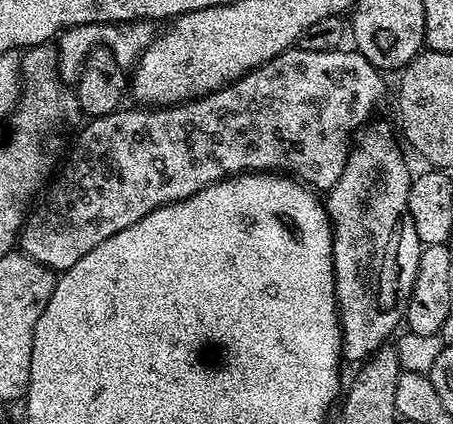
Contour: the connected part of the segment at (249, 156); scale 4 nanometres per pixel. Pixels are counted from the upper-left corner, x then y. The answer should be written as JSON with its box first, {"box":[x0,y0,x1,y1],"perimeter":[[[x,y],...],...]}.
{"box":[20,45,386,273],"perimeter":[[[295,45],[289,51],[272,57],[272,61],[252,69],[246,75],[241,75],[236,82],[230,83],[226,87],[221,87],[218,91],[201,95],[198,99],[190,99],[186,103],[178,103],[174,107],[130,105],[130,108],[127,106],[125,109],[119,109],[107,115],[93,116],[87,122],[90,124],[86,128],[83,126],[77,132],[77,135],[79,134],[78,140],[75,141],[74,148],[70,151],[70,156],[68,156],[69,151],[65,156],[65,159],[67,159],[66,164],[64,164],[65,159],[61,164],[61,167],[63,166],[62,172],[60,172],[60,167],[57,174],[53,176],[52,182],[45,188],[44,194],[41,196],[41,199],[43,198],[42,204],[40,204],[40,199],[37,206],[27,214],[20,232],[20,250],[22,254],[40,261],[45,267],[49,267],[55,273],[67,271],[69,267],[76,265],[76,261],[80,261],[80,257],[84,257],[84,253],[92,253],[92,249],[96,249],[96,245],[100,245],[100,241],[108,241],[108,237],[120,233],[120,229],[128,229],[128,225],[136,225],[136,221],[140,221],[140,217],[152,213],[157,207],[192,197],[200,189],[204,189],[213,183],[219,183],[220,180],[232,175],[241,175],[243,173],[285,173],[305,183],[307,187],[315,192],[329,193],[336,185],[336,181],[340,181],[340,173],[344,173],[346,158],[350,152],[356,132],[371,122],[372,116],[370,114],[377,109],[378,102],[381,101],[382,94],[386,91],[386,83],[382,80],[385,79],[383,72],[379,71],[377,67],[373,67],[357,49],[346,50],[306,51],[302,46]]]}

